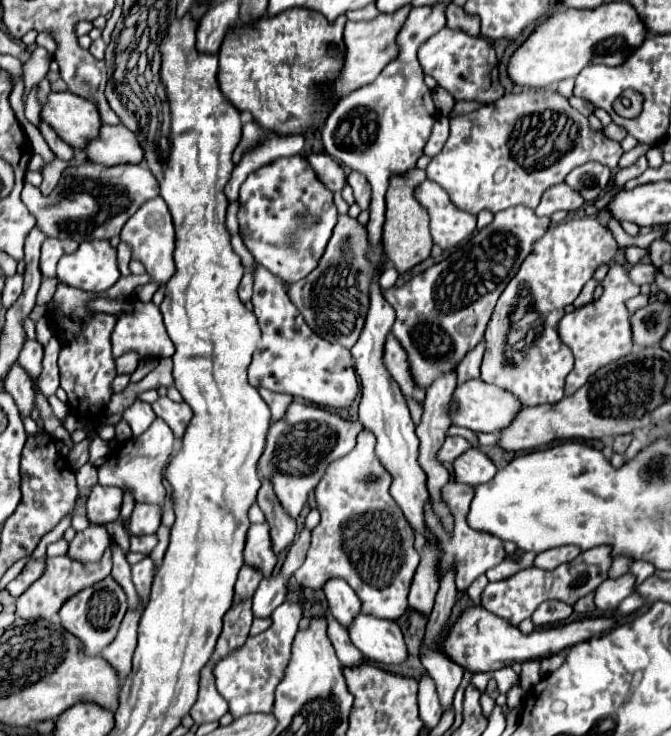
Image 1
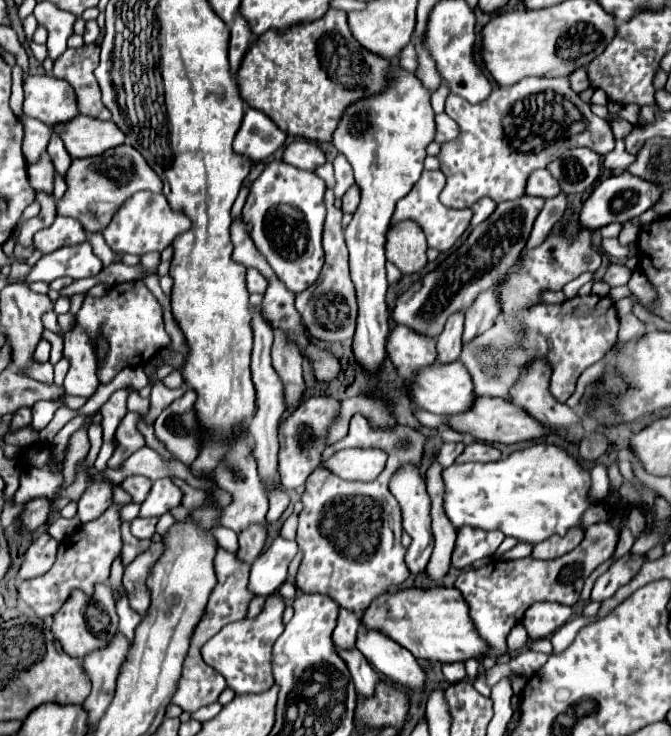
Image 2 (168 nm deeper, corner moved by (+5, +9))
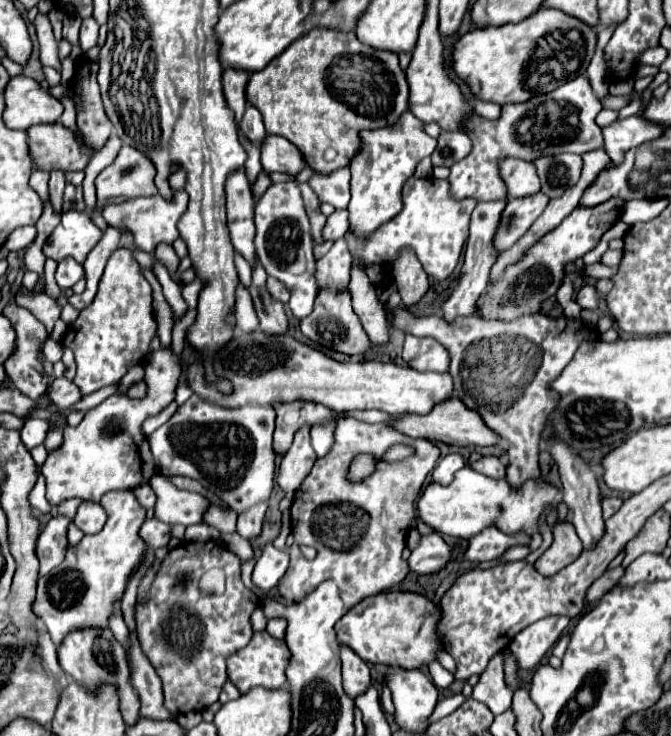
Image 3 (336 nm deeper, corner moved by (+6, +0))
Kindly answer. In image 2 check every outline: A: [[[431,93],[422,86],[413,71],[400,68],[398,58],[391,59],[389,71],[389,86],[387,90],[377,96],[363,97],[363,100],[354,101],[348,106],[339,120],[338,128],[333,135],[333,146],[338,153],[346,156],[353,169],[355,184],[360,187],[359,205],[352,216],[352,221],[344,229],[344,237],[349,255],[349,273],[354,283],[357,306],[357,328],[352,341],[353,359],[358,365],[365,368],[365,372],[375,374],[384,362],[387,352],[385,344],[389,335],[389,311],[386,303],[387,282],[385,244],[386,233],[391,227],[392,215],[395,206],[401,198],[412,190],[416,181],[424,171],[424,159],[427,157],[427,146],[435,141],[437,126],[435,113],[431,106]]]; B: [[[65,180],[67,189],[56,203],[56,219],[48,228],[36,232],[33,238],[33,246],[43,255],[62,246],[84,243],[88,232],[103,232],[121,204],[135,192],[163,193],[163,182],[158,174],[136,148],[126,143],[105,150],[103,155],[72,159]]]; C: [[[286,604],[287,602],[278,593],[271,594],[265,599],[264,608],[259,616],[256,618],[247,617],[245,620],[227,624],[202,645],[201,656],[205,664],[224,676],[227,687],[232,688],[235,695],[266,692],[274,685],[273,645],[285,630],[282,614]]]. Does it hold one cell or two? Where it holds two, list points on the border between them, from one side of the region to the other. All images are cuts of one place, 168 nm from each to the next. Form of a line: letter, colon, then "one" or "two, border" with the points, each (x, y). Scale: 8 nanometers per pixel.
A: one
B: two, border (56, 215), (73, 217), (87, 232)
C: one

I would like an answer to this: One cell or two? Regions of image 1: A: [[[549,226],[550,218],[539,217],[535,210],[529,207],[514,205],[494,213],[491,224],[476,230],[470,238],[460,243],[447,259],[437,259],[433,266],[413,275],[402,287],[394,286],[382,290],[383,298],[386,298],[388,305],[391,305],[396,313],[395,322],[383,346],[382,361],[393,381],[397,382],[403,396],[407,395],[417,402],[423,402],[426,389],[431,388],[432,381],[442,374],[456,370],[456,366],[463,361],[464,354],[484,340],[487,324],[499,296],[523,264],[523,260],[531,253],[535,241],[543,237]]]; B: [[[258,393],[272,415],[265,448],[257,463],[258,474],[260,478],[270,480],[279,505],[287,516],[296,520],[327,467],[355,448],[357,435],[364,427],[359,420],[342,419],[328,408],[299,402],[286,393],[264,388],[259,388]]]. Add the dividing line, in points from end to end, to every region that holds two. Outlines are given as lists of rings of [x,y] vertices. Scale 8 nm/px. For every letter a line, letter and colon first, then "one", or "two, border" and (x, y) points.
A: two, border (389, 332), (399, 341), (406, 355), (408, 373), (412, 382), (425, 390)
B: two, border (296, 400), (286, 407), (280, 418), (272, 420)

